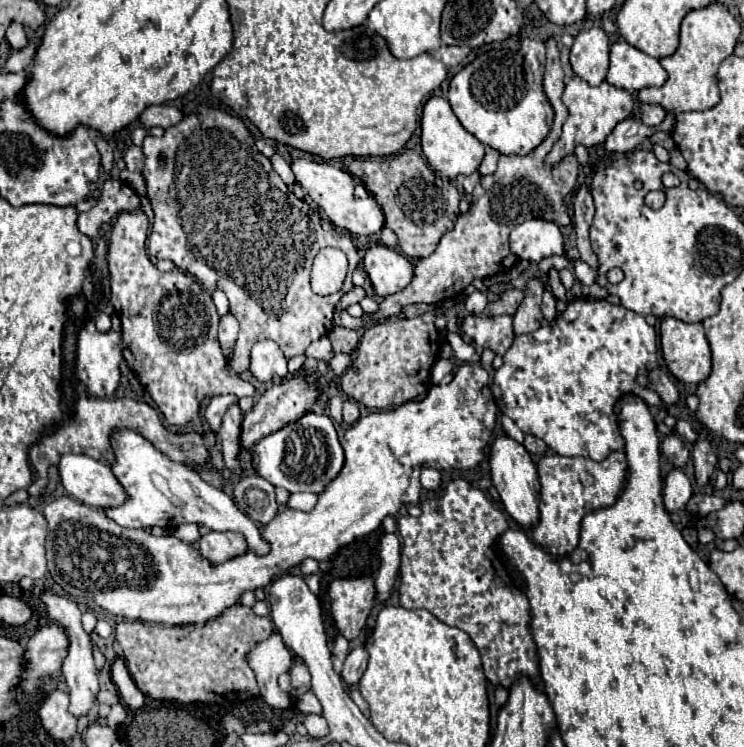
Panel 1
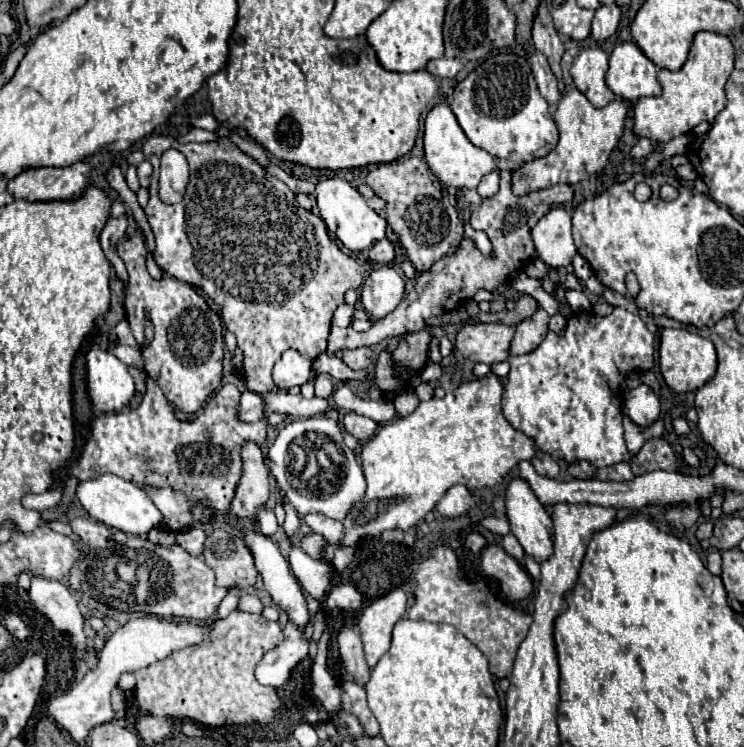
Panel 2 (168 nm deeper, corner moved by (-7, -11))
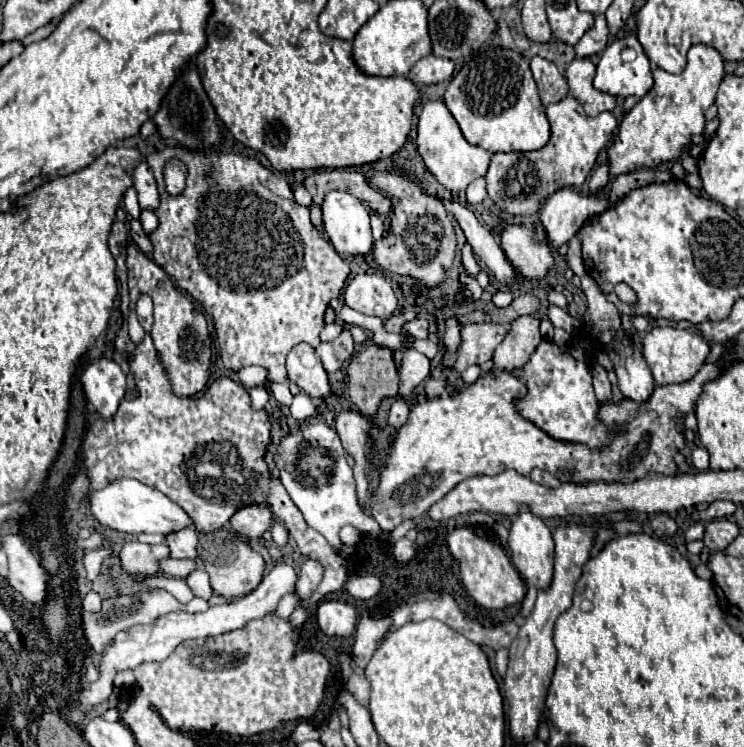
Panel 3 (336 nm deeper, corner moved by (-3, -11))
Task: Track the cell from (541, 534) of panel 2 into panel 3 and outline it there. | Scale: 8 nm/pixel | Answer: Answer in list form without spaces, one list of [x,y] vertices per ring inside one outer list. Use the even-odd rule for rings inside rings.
[[[521,506],[511,528],[509,528],[509,548],[511,548],[511,560],[519,574],[533,586],[545,588],[549,580],[553,578],[553,538],[551,530],[545,526],[545,522],[535,516],[529,506]]]

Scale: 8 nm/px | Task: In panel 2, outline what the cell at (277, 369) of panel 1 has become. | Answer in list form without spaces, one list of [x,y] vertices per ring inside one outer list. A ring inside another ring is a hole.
[[[287,350],[281,360],[277,364],[281,364],[281,368],[273,368],[273,380],[277,384],[279,390],[287,390],[293,386],[303,386],[311,380],[315,380],[315,370],[313,370],[313,362],[307,356],[301,356],[301,352],[297,350]]]

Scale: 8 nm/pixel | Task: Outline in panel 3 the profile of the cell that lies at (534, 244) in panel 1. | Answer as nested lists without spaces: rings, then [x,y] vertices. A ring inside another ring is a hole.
[[[561,188],[553,196],[547,198],[539,212],[541,226],[545,228],[549,246],[559,250],[559,246],[567,244],[577,228],[597,212],[603,212],[609,206],[609,198],[605,196],[581,196],[571,188]]]

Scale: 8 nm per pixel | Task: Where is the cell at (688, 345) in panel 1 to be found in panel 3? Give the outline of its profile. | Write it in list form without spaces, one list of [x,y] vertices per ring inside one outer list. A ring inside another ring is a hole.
[[[653,326],[651,332],[643,340],[643,356],[651,368],[651,374],[653,374],[657,386],[679,384],[679,382],[691,380],[703,366],[707,354],[709,354],[709,342],[701,336],[689,334],[687,330]]]

